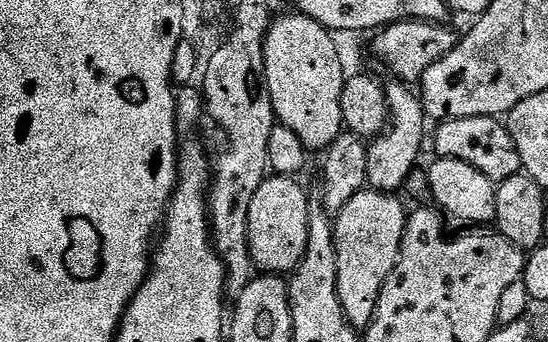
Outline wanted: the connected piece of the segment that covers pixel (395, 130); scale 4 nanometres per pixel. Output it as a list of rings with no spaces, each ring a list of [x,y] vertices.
[[[392,81],[385,86],[390,125],[371,140],[366,161],[367,186],[373,191],[399,192],[399,187],[412,175],[420,150],[424,147],[426,116],[419,94],[409,84]]]

